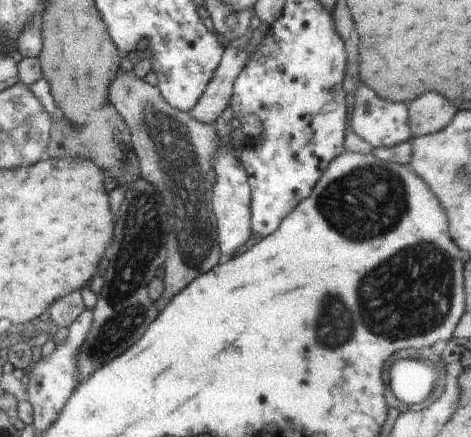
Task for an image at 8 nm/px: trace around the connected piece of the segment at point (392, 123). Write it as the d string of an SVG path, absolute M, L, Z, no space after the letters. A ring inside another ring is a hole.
M362 81L356 96L353 98L354 108L352 108L352 120L350 126L352 130L372 146L372 148L392 148L392 146L402 145L408 138L412 137L412 124L409 122L409 108L402 102L394 102L378 98L374 90L370 90Z

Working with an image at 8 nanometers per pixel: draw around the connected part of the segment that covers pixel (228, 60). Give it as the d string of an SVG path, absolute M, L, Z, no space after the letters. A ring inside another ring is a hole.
M231 46L226 49L222 64L214 76L209 89L198 106L192 110L192 116L202 124L214 124L230 106L234 96L236 81L242 74L242 69L248 60L247 46Z

